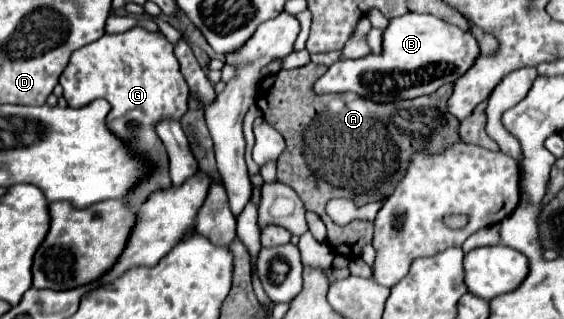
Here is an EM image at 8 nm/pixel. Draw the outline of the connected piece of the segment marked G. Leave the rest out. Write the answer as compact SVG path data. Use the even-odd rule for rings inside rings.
M134 26L122 34L104 34L72 54L60 76L60 84L64 88L64 98L72 108L80 108L94 98L108 100L112 106L108 126L134 150L142 152L150 162L154 162L152 176L132 192L130 204L140 206L152 188L164 188L170 184L168 156L162 140L156 136L154 124L162 118L180 120L188 110L190 88L180 74L172 44L162 34L148 32L142 26Z

